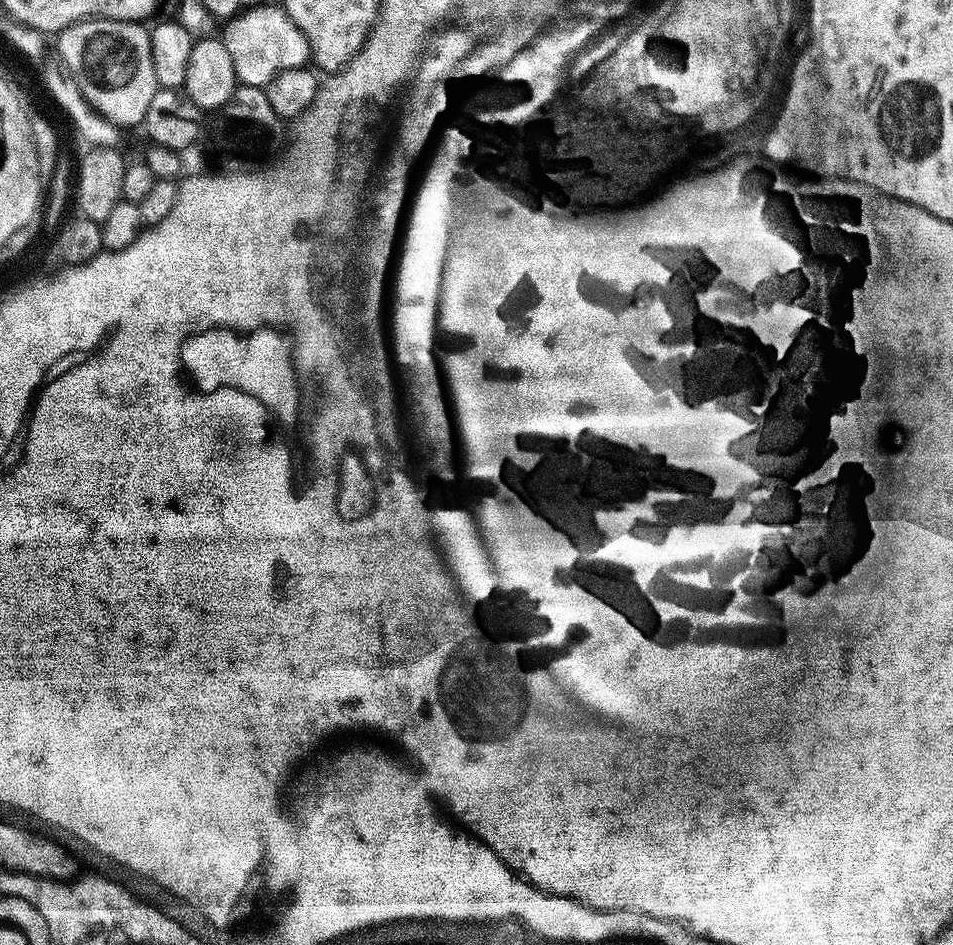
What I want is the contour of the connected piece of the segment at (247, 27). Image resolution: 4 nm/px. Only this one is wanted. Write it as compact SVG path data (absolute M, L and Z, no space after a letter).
M272 4L247 8L231 17L222 33L226 50L230 50L230 62L234 62L234 74L240 84L264 88L278 74L286 70L303 68L309 63L308 43L284 12L283 7Z

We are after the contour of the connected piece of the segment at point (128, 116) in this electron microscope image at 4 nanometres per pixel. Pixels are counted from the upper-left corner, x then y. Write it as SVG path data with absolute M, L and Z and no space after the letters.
M93 18L71 24L58 36L63 67L76 81L85 100L111 124L124 130L131 124L143 125L150 98L158 90L150 58L149 29L144 27L143 23L131 20Z

